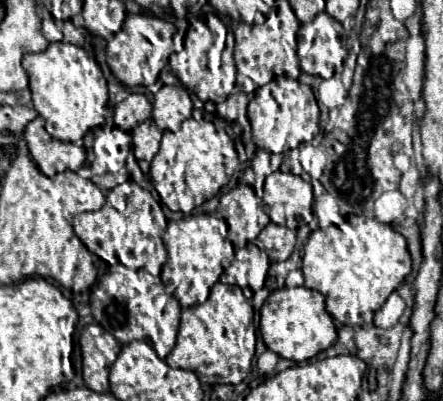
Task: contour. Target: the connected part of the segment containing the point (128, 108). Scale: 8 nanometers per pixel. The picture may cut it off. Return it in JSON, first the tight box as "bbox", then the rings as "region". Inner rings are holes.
{"bbox":[115,93,151,131],"region":[[[131,93],[115,107],[115,123],[123,131],[131,131],[135,125],[151,117],[151,103],[141,93]]]}

